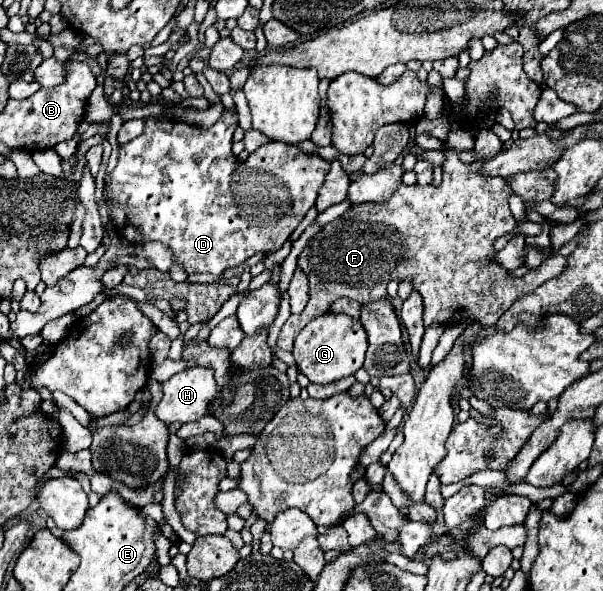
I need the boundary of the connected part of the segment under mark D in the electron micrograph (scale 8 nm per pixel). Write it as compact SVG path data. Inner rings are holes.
M224 109L222 117L212 125L212 127L196 127L196 125L188 125L182 121L170 121L170 119L158 119L158 117L146 117L144 119L144 131L126 143L126 147L122 145L118 149L118 165L116 169L110 173L110 185L106 187L106 201L108 201L108 211L110 217L114 221L116 231L132 241L132 243L142 243L142 241L160 241L166 247L172 249L174 255L174 263L182 265L184 271L190 273L212 273L214 277L220 277L226 269L238 267L242 265L248 257L256 255L256 253L272 253L278 251L284 241L290 237L290 233L296 229L296 225L304 219L304 215L308 213L310 207L314 207L316 203L316 193L320 189L320 185L324 183L324 177L330 169L330 163L318 155L312 153L304 153L294 145L284 145L284 143L274 143L274 145L262 145L258 151L250 153L250 157L240 163L232 153L233 133L234 129L238 127L238 113L236 109L228 111Z

